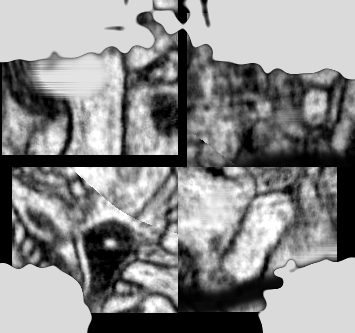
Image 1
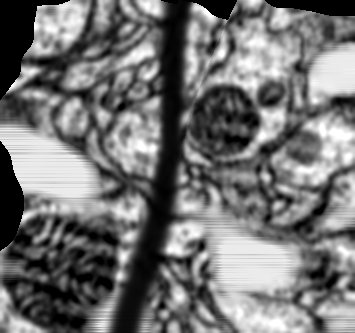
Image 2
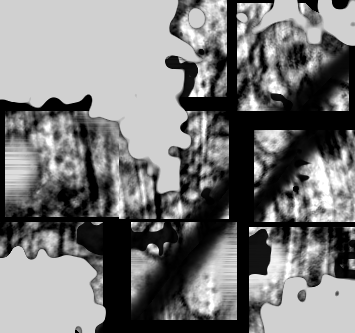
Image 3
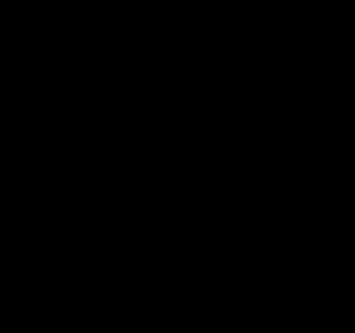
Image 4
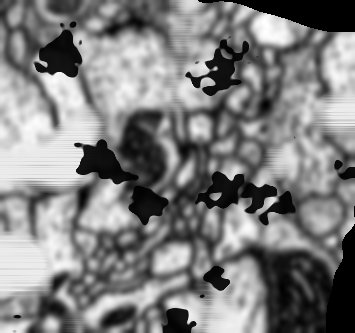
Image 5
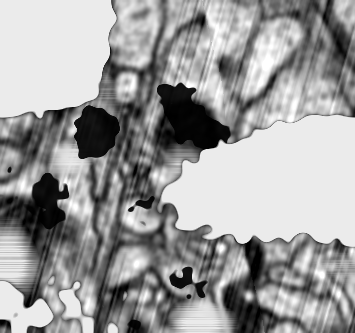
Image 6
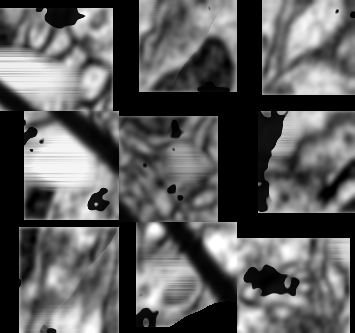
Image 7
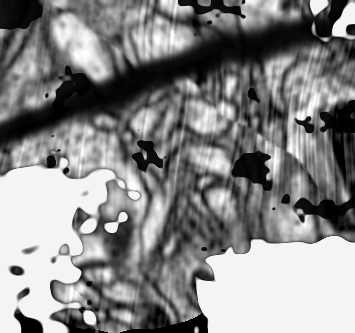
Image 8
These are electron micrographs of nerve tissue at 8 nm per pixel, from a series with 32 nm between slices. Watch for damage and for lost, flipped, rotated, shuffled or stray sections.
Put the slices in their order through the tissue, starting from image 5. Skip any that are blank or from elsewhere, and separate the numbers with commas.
5, 1, 6, 3, 8, 7, 2

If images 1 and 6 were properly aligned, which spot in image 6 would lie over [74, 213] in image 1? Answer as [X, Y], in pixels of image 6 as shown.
[215, 271]

